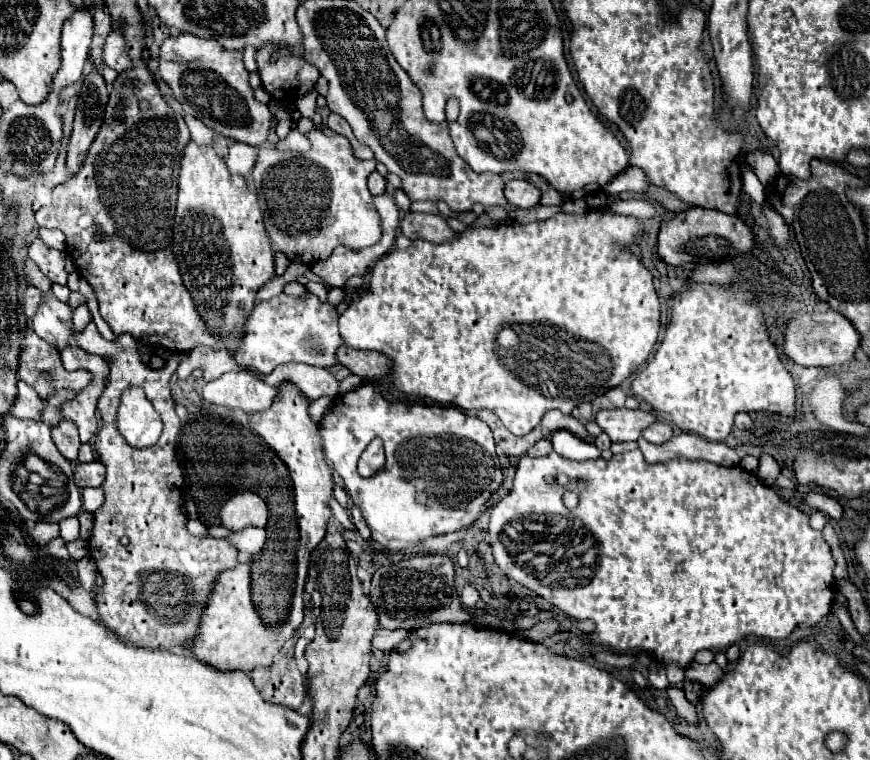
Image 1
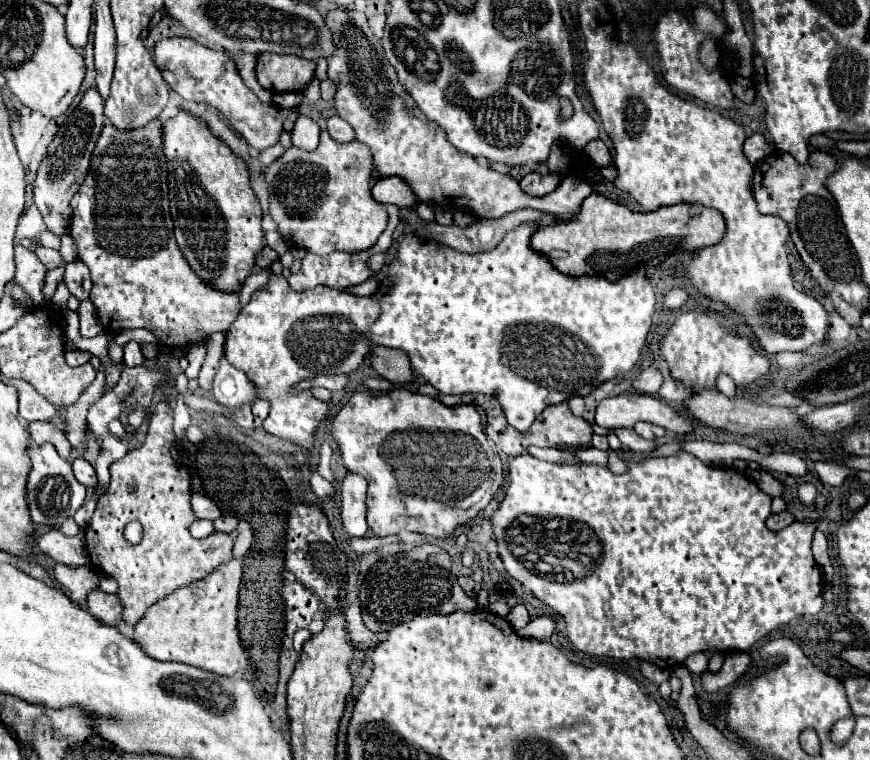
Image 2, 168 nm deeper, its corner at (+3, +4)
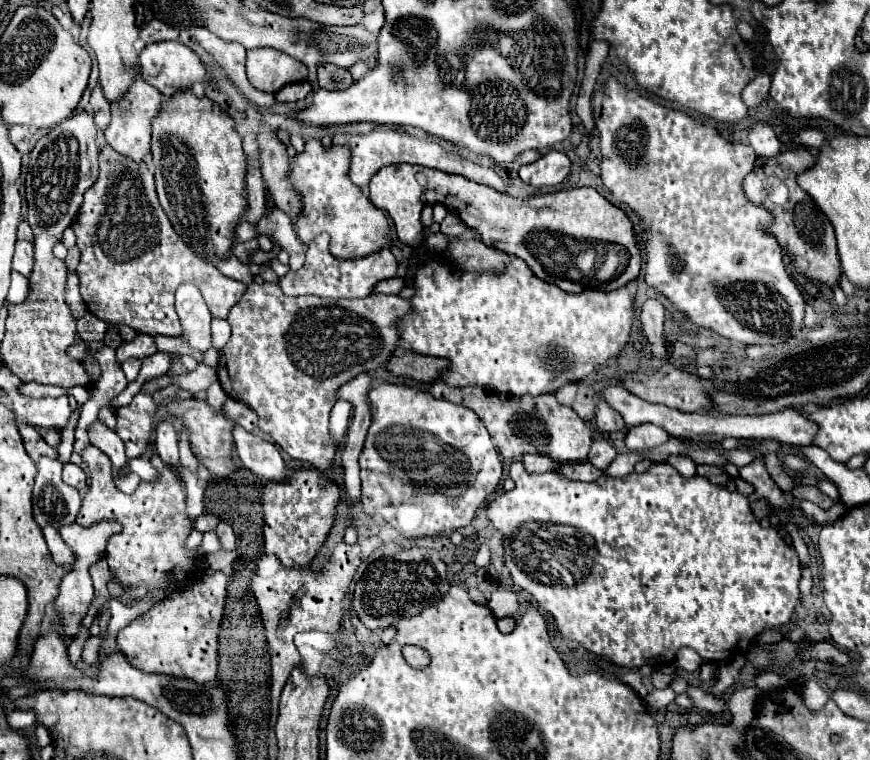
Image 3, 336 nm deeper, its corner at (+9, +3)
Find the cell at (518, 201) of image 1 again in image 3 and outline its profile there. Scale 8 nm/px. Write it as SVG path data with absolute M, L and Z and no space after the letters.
M549 151L539 157L535 163L519 169L519 177L523 183L531 187L555 187L563 183L563 179L571 171L571 159L561 151Z

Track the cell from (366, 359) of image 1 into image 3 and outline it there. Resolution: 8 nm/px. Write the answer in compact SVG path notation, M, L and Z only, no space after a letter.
M397 347L387 363L387 371L397 377L409 377L419 383L433 383L437 379L437 373L445 369L445 365L449 363L437 357L417 355L407 347Z

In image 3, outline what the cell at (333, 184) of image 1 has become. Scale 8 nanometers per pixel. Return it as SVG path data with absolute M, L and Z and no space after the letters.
M309 139L305 151L289 165L289 181L301 197L301 213L293 219L293 229L301 243L309 245L317 235L329 233L329 253L339 259L359 259L383 247L389 233L385 211L377 209L349 179L351 149L345 145L325 147L321 139Z

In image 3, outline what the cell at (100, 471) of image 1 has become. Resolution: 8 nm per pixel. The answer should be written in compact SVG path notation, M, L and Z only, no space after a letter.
M67 463L63 467L63 481L67 485L79 489L81 493L85 493L89 489L89 485L87 485L87 473L79 465L75 465L75 463Z

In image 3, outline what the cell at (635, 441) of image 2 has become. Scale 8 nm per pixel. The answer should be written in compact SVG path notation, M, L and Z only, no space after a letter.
M601 401L599 407L597 407L597 413L595 413L595 423L601 431L605 433L613 433L613 431L625 431L627 425L621 417L617 417L617 413L605 403Z

